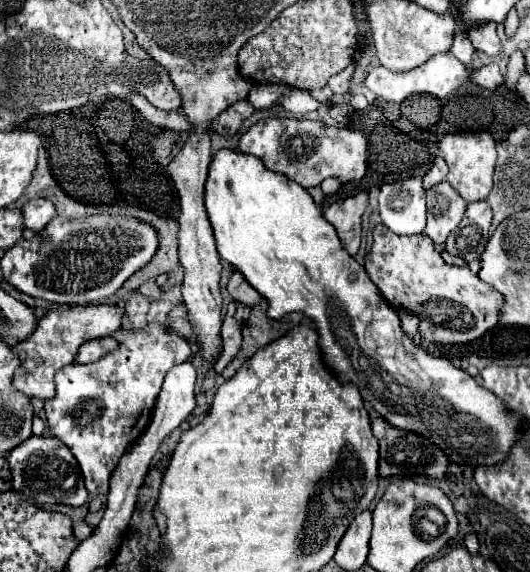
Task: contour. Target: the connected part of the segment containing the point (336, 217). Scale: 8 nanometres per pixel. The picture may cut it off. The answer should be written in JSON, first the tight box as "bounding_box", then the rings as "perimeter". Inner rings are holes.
{"bounding_box":[324,192,368,254],"perimeter":[[[360,192],[346,200],[334,202],[324,210],[324,218],[336,228],[336,234],[348,254],[356,254],[360,246],[360,224],[368,204],[368,194]]]}

